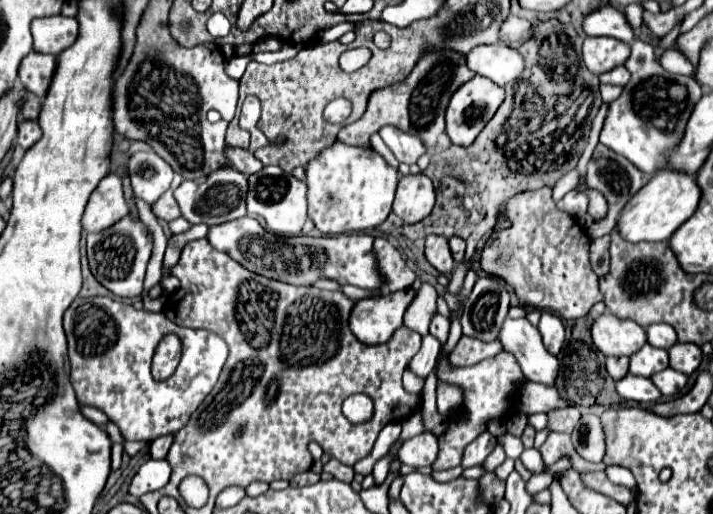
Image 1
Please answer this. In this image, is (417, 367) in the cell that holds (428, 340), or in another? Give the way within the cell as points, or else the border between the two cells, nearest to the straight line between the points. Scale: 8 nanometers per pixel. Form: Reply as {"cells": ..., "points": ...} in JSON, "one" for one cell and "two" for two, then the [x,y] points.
{"cells":"one","points":[[426,354]]}

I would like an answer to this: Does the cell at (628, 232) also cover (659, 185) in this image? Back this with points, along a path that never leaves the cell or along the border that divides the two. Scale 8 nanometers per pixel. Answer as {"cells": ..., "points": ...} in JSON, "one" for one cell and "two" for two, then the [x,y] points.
{"cells":"one","points":[[648,211]]}

